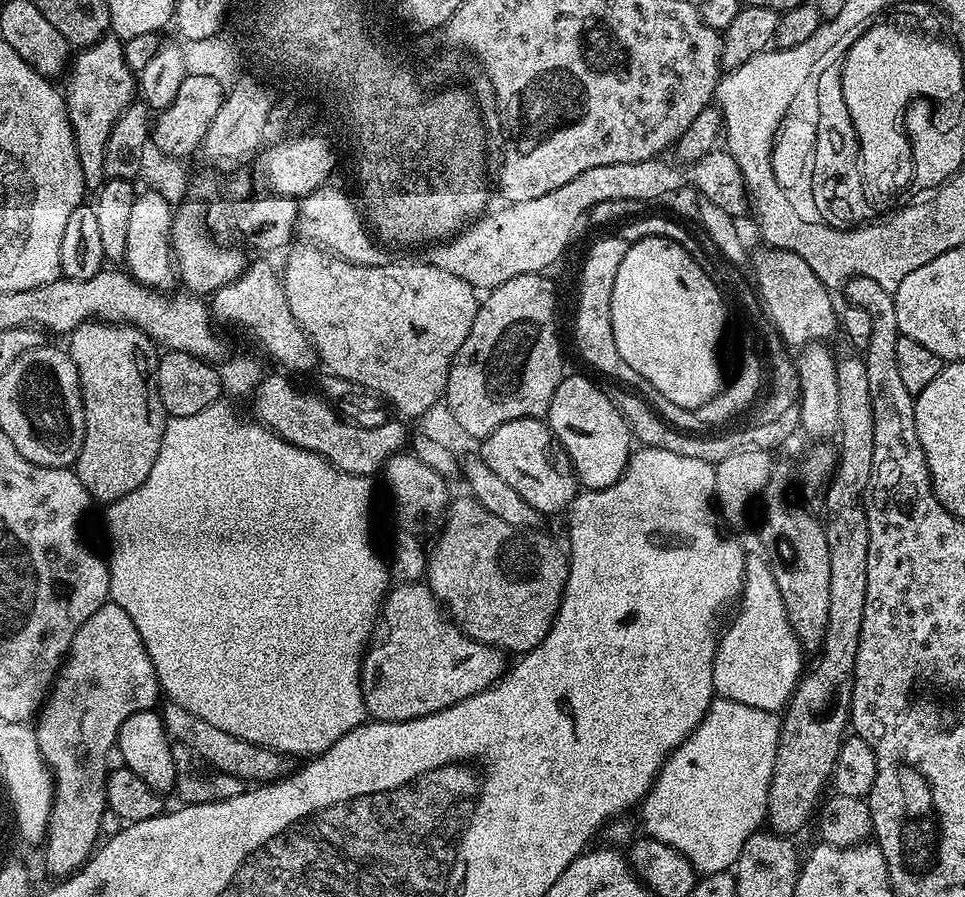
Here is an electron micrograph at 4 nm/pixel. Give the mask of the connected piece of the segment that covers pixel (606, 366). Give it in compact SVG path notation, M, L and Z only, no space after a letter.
M619 234L604 236L596 240L588 248L588 257L580 268L580 293L576 296L576 321L572 324L572 332L576 335L576 348L580 356L596 372L604 376L613 376L613 381L632 390L645 387L640 372L626 366L622 354L618 354L618 346L614 346L614 330L610 314L610 298L614 290L614 278L618 274L618 266L622 266L622 258L626 258L629 243Z

